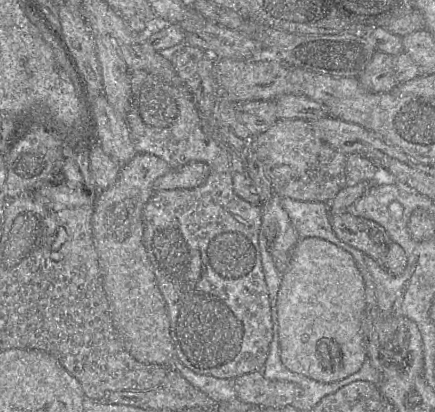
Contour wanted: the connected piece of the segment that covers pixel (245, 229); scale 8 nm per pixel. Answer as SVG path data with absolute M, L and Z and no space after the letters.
M143 71L129 73L129 78L132 95L125 122L135 151L162 159L170 170L192 162L203 162L210 168L207 181L197 188L153 193L142 213L143 244L166 304L174 359L197 374L219 379L234 380L244 374L262 372L272 340L272 321L258 242L261 207L236 195L230 156L205 133L189 90Z

